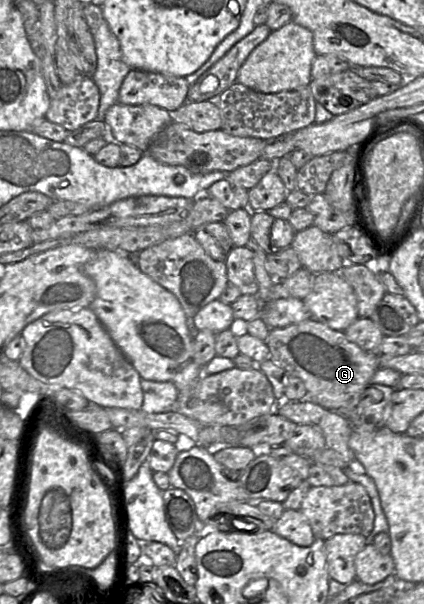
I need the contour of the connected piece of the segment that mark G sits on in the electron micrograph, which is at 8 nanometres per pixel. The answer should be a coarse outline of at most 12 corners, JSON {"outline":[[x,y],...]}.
{"outline":[[311,317],[270,329],[269,358],[330,411],[354,402],[379,369]]}

